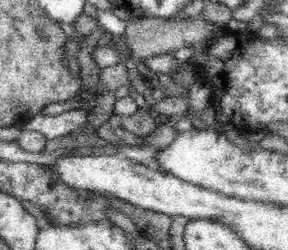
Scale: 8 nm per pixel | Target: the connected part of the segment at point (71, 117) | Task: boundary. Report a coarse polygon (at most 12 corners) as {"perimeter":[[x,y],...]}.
{"perimeter":[[71,109],[59,115],[36,114],[23,124],[47,139],[85,126],[89,112]]}

